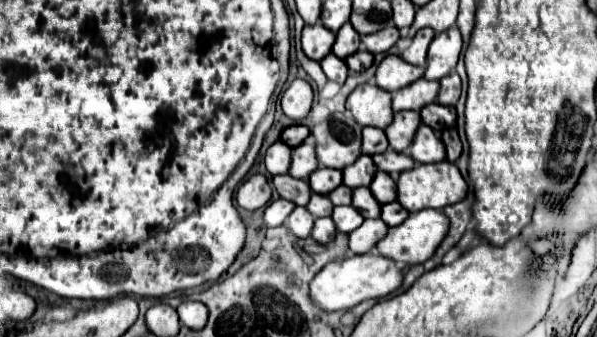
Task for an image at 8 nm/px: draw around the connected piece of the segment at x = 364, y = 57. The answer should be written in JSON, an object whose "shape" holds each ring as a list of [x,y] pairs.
{"shape":[[[357,51],[357,53],[349,55],[345,61],[347,61],[349,69],[353,69],[353,71],[365,71],[365,69],[369,69],[373,65],[373,55],[369,51]]]}

